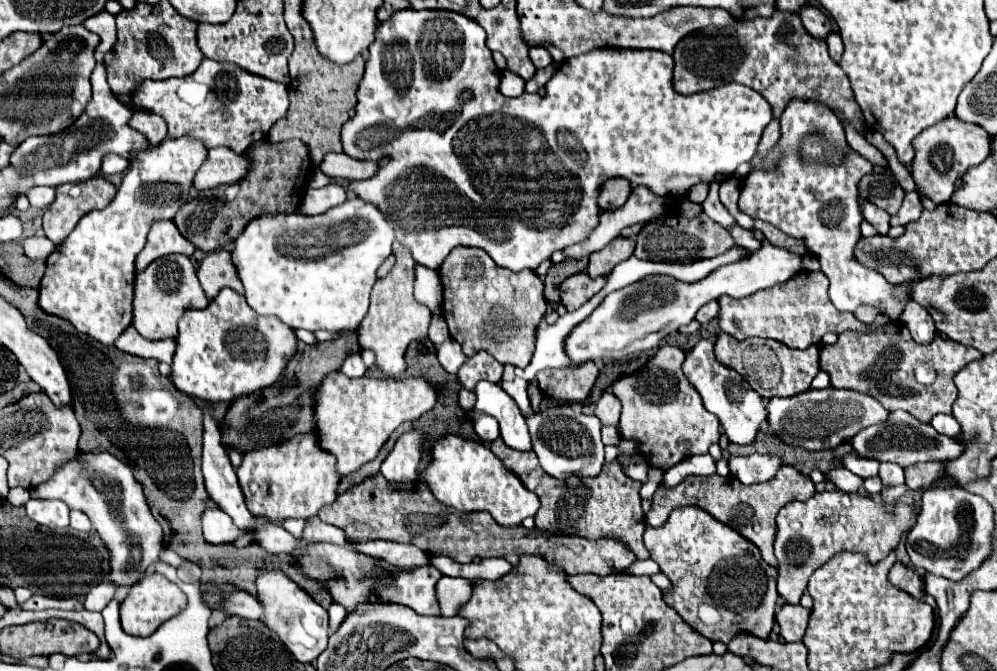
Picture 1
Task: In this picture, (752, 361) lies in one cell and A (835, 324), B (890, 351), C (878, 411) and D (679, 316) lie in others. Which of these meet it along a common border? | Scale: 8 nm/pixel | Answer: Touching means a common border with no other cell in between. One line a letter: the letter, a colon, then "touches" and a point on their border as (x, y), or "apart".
A: touches (771, 339)
B: touches (819, 357)
C: touches (789, 396)
D: apart

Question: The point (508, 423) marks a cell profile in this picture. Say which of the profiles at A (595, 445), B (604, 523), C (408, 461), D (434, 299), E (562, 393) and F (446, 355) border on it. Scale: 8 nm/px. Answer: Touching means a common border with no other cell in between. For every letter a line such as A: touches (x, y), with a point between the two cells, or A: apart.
A: touches (528, 432)
B: touches (511, 446)
C: apart
D: apart
E: apart
F: apart

